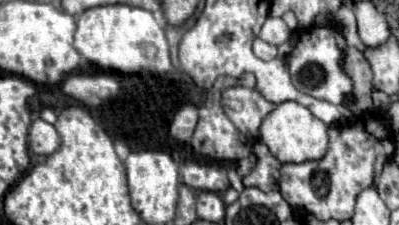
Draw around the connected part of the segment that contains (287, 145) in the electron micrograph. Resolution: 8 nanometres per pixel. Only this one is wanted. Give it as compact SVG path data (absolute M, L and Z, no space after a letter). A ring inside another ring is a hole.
M281 102L265 120L261 122L259 128L259 138L263 144L267 144L269 152L279 160L279 162L305 162L305 160L319 160L327 152L327 124L315 118L305 106L297 102Z

